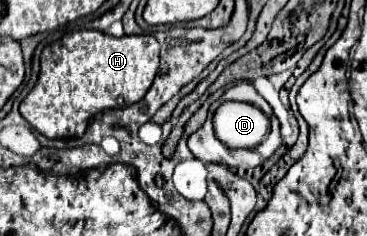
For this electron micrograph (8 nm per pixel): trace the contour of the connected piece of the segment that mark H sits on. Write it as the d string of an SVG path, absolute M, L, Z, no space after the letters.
M79 30L65 34L61 40L49 44L41 54L41 74L33 90L23 98L21 116L47 138L79 138L95 114L113 108L127 108L137 104L153 84L159 68L159 42L149 36L113 38L99 30Z

